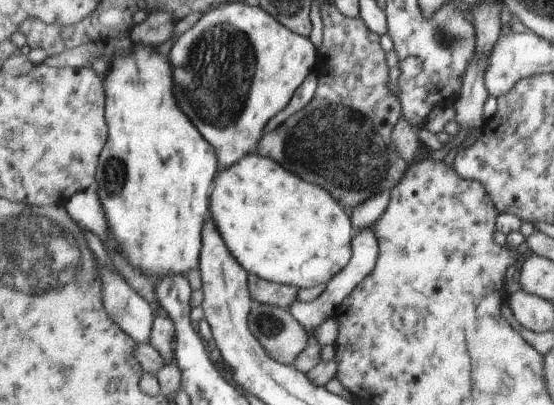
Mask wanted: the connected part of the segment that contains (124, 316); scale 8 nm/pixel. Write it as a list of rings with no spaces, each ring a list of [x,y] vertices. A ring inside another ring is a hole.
[[[99,269],[103,281],[103,302],[111,318],[138,344],[150,344],[155,326],[154,309],[140,297],[122,274]]]

